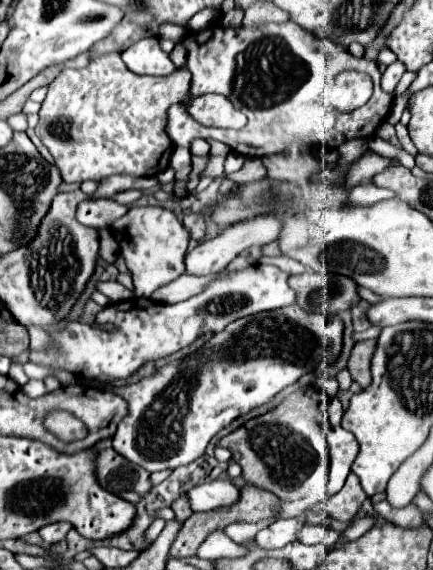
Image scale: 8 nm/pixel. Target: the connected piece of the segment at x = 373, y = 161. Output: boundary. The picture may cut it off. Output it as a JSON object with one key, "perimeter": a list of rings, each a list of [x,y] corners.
{"perimeter":[[[368,151],[368,153],[352,167],[352,171],[348,173],[348,183],[346,183],[344,187],[346,187],[346,189],[352,189],[352,187],[356,187],[362,179],[368,179],[368,177],[376,175],[376,173],[380,173],[382,169],[386,169],[386,167],[390,167],[390,165],[394,165],[394,163],[396,163],[394,159],[388,159],[388,157],[382,157],[382,155],[374,153],[374,151]]]}

